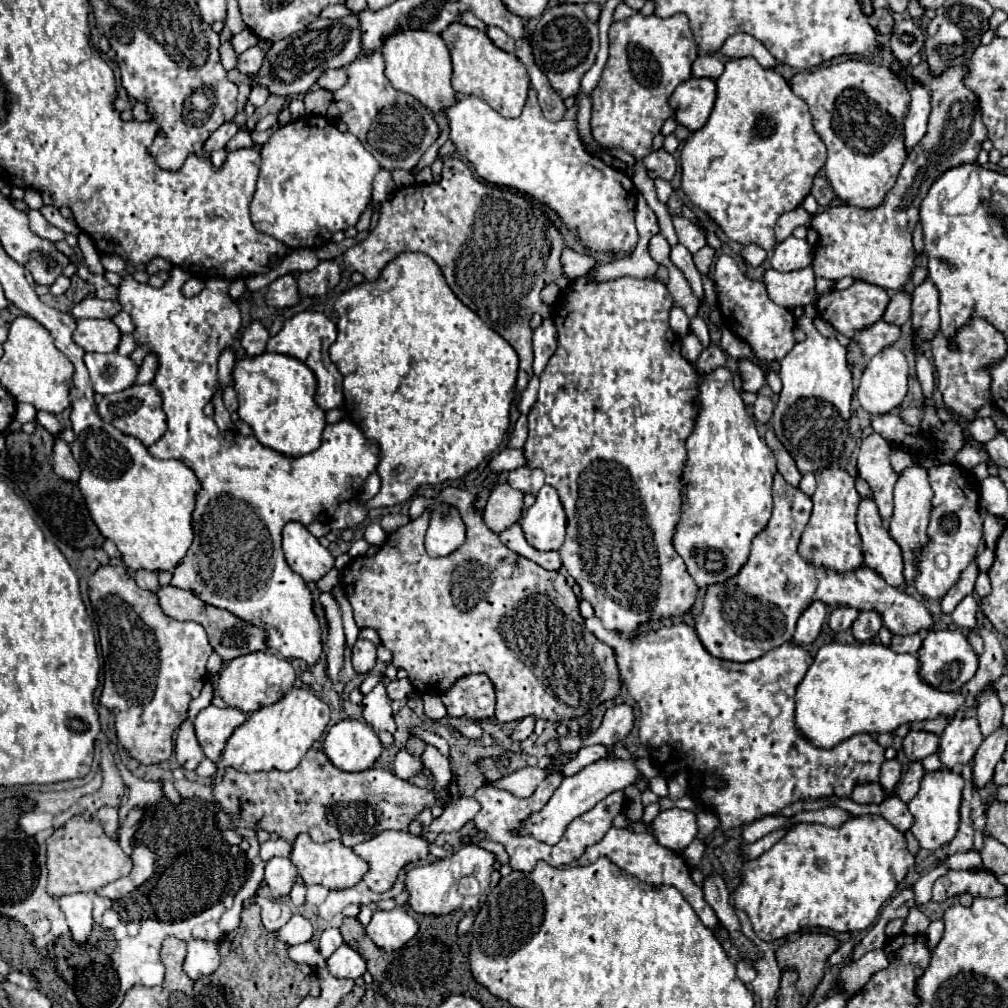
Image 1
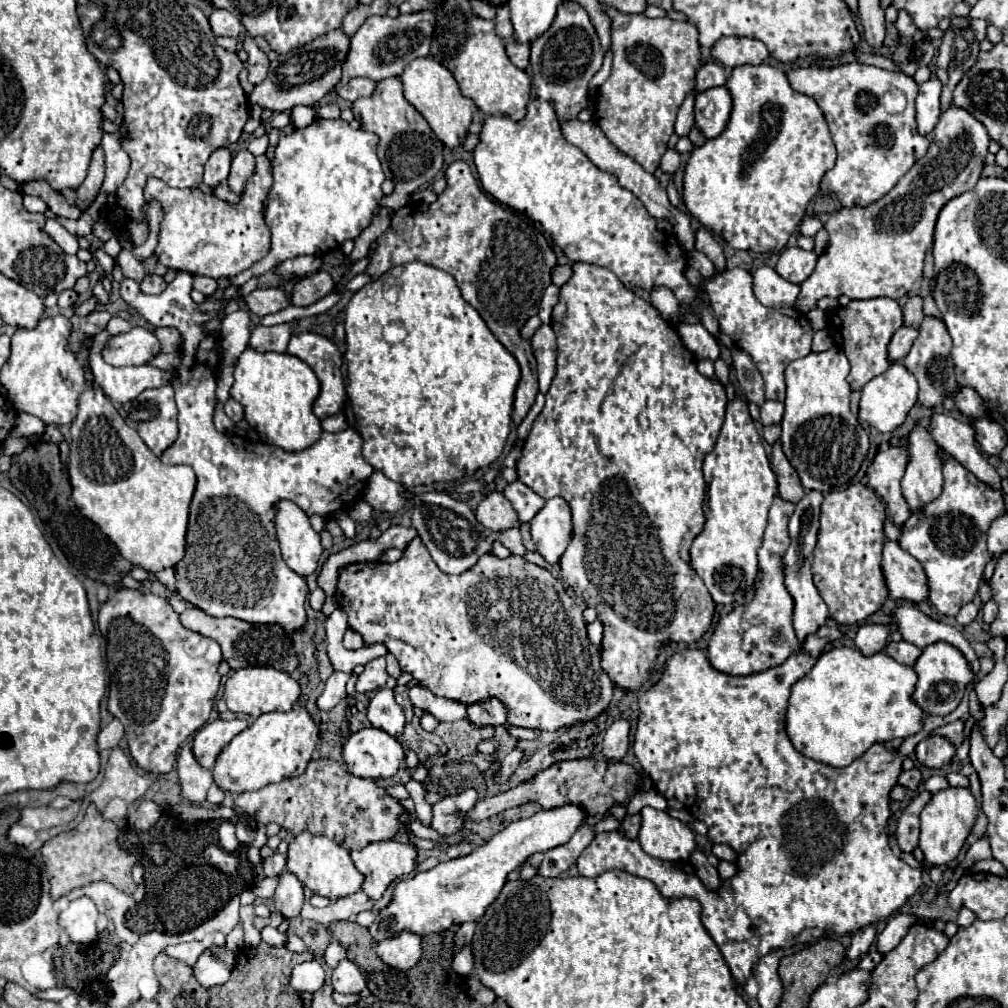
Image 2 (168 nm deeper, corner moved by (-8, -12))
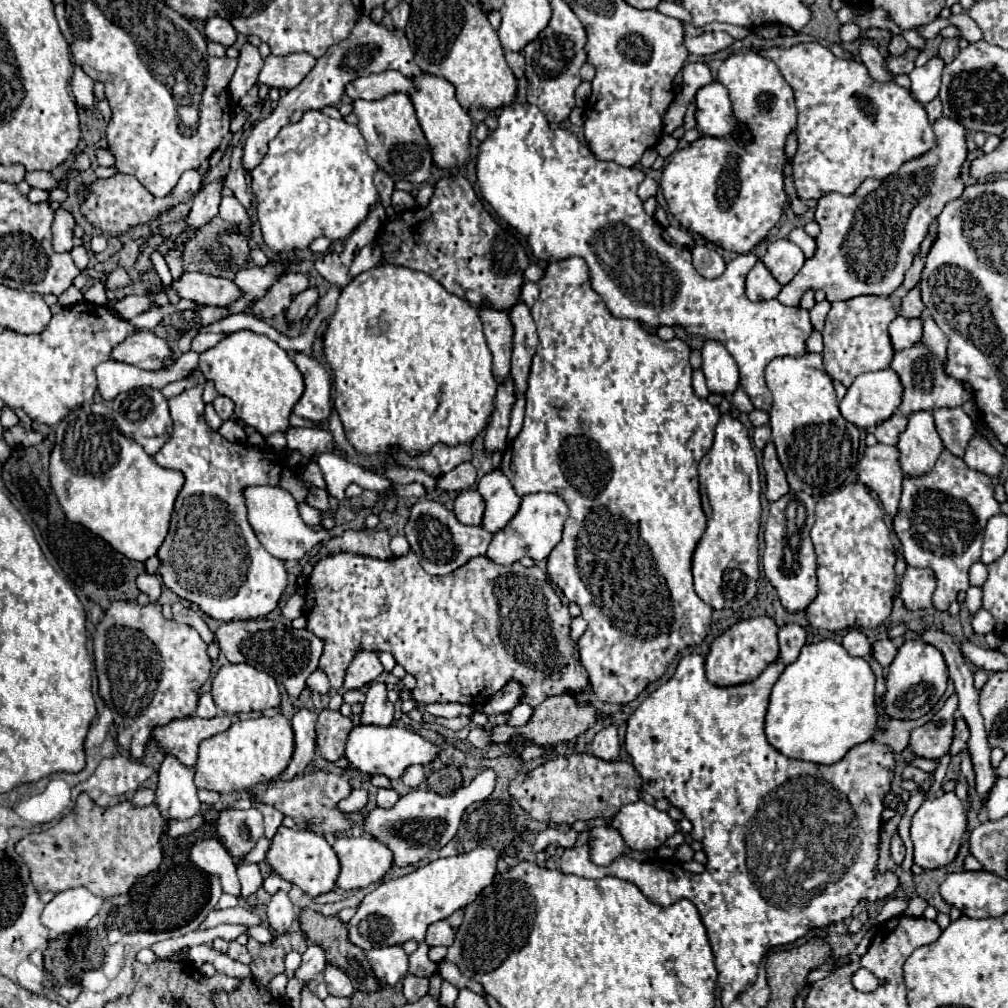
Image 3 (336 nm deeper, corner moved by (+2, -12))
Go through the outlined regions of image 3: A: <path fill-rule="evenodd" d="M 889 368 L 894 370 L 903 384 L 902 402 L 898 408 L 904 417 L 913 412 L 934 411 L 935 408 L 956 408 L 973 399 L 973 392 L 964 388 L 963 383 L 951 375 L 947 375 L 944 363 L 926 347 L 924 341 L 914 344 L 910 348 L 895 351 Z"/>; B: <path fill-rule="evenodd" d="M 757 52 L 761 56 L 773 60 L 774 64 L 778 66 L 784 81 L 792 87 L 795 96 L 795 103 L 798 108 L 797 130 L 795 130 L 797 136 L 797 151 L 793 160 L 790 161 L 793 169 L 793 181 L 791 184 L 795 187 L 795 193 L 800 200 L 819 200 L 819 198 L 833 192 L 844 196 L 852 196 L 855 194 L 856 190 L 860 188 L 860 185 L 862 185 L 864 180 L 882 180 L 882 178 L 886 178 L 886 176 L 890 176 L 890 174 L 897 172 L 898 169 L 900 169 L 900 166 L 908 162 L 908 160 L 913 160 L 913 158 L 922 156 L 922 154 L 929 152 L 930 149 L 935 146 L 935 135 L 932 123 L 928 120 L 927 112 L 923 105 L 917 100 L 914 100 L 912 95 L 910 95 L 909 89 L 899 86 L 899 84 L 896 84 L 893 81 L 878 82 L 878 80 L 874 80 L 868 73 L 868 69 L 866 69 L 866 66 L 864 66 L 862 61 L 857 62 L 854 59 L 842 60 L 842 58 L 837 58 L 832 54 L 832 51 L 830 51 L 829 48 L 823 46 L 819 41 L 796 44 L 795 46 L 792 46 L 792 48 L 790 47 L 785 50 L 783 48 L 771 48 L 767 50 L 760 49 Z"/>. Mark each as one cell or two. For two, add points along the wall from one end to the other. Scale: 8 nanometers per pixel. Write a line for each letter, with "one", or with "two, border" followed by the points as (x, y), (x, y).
A: one
B: one

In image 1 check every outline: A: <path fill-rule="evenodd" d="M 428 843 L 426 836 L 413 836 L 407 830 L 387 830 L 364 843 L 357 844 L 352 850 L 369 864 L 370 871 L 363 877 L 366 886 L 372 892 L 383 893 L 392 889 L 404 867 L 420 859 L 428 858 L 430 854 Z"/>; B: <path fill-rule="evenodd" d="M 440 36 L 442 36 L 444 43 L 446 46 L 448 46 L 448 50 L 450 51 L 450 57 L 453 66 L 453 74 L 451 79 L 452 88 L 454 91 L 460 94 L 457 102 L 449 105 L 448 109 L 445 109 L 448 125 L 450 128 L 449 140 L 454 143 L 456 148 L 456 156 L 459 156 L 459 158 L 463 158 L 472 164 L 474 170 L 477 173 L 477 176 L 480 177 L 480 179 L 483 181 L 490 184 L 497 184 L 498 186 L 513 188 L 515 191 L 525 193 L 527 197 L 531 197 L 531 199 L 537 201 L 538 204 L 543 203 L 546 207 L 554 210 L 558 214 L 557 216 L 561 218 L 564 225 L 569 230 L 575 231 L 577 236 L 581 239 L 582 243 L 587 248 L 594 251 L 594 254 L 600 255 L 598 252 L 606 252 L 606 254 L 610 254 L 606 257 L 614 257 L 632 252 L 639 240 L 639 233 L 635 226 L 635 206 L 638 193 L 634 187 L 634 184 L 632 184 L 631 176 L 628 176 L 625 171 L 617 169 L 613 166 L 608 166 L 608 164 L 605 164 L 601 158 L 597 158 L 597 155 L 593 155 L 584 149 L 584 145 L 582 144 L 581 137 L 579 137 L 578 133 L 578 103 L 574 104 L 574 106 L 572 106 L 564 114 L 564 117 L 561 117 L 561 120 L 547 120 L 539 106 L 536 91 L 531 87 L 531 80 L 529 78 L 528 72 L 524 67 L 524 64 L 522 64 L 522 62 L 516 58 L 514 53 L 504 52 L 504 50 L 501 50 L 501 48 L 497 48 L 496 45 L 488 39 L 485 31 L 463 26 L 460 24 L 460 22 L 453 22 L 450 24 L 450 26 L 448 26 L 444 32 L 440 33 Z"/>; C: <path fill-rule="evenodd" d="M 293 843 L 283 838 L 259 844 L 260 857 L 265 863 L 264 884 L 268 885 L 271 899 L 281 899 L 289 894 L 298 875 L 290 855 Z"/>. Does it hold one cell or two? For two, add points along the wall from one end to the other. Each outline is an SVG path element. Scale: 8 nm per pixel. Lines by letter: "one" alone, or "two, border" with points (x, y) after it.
A: one
B: two, border (531, 87), (516, 117), (504, 117), (477, 95), (460, 96)
C: two, border (289, 857), (275, 856), (265, 863)

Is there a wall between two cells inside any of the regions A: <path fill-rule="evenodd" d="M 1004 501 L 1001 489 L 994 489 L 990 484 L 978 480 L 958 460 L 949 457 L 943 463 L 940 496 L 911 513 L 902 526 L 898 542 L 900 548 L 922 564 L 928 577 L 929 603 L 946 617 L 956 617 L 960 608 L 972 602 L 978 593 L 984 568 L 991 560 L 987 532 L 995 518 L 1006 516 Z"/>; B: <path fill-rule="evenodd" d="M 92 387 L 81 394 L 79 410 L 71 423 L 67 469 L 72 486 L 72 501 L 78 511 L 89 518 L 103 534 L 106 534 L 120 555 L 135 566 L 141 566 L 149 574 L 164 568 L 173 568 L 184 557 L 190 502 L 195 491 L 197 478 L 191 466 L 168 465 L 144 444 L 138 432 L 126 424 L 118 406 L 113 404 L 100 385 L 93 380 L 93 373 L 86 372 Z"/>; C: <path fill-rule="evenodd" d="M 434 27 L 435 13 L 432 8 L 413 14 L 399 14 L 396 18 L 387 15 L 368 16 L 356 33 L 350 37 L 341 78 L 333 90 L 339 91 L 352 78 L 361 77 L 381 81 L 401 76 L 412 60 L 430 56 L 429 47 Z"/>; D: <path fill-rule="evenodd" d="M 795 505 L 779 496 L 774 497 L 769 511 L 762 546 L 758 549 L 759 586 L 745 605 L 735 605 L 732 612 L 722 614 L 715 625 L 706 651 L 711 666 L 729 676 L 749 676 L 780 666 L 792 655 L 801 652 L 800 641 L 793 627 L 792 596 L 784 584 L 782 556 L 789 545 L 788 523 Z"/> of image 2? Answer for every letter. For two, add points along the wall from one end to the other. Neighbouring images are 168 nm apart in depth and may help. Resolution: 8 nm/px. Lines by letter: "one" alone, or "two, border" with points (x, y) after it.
A: one
B: one
C: one
D: one

